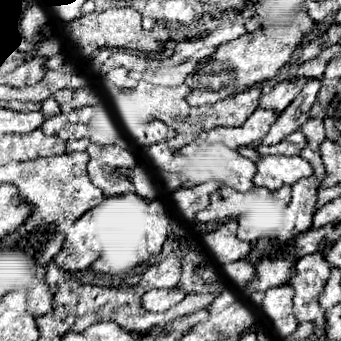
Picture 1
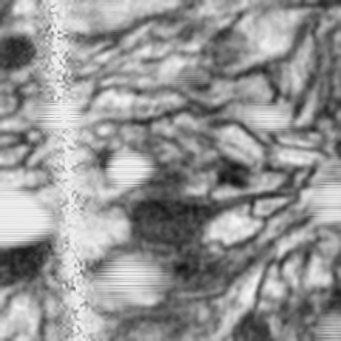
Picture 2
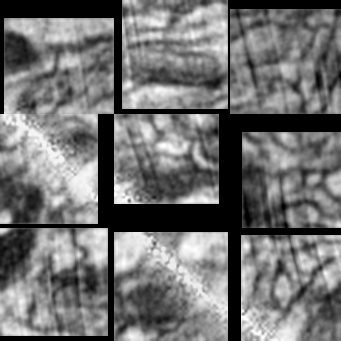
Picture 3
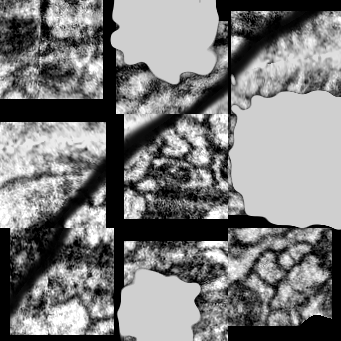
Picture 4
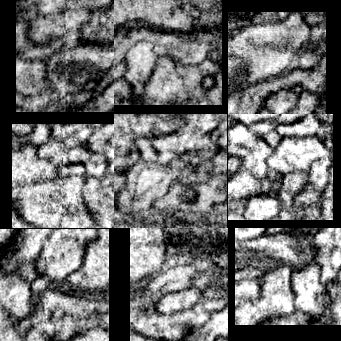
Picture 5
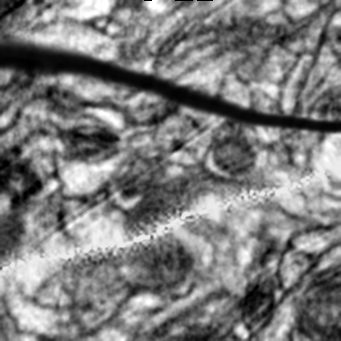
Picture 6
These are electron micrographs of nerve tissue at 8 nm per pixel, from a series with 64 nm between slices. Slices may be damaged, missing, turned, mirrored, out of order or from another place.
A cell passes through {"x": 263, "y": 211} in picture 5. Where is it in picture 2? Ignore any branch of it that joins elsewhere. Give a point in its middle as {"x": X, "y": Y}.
{"x": 265, "y": 206}

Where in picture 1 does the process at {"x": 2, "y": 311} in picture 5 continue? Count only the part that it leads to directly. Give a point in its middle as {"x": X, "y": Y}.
{"x": 9, "y": 327}

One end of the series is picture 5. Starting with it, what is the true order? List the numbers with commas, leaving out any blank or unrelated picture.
5, 1, 2, 4, 3, 6

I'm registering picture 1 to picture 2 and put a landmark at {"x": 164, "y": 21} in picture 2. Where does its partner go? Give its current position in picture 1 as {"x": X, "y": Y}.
{"x": 125, "y": 50}

